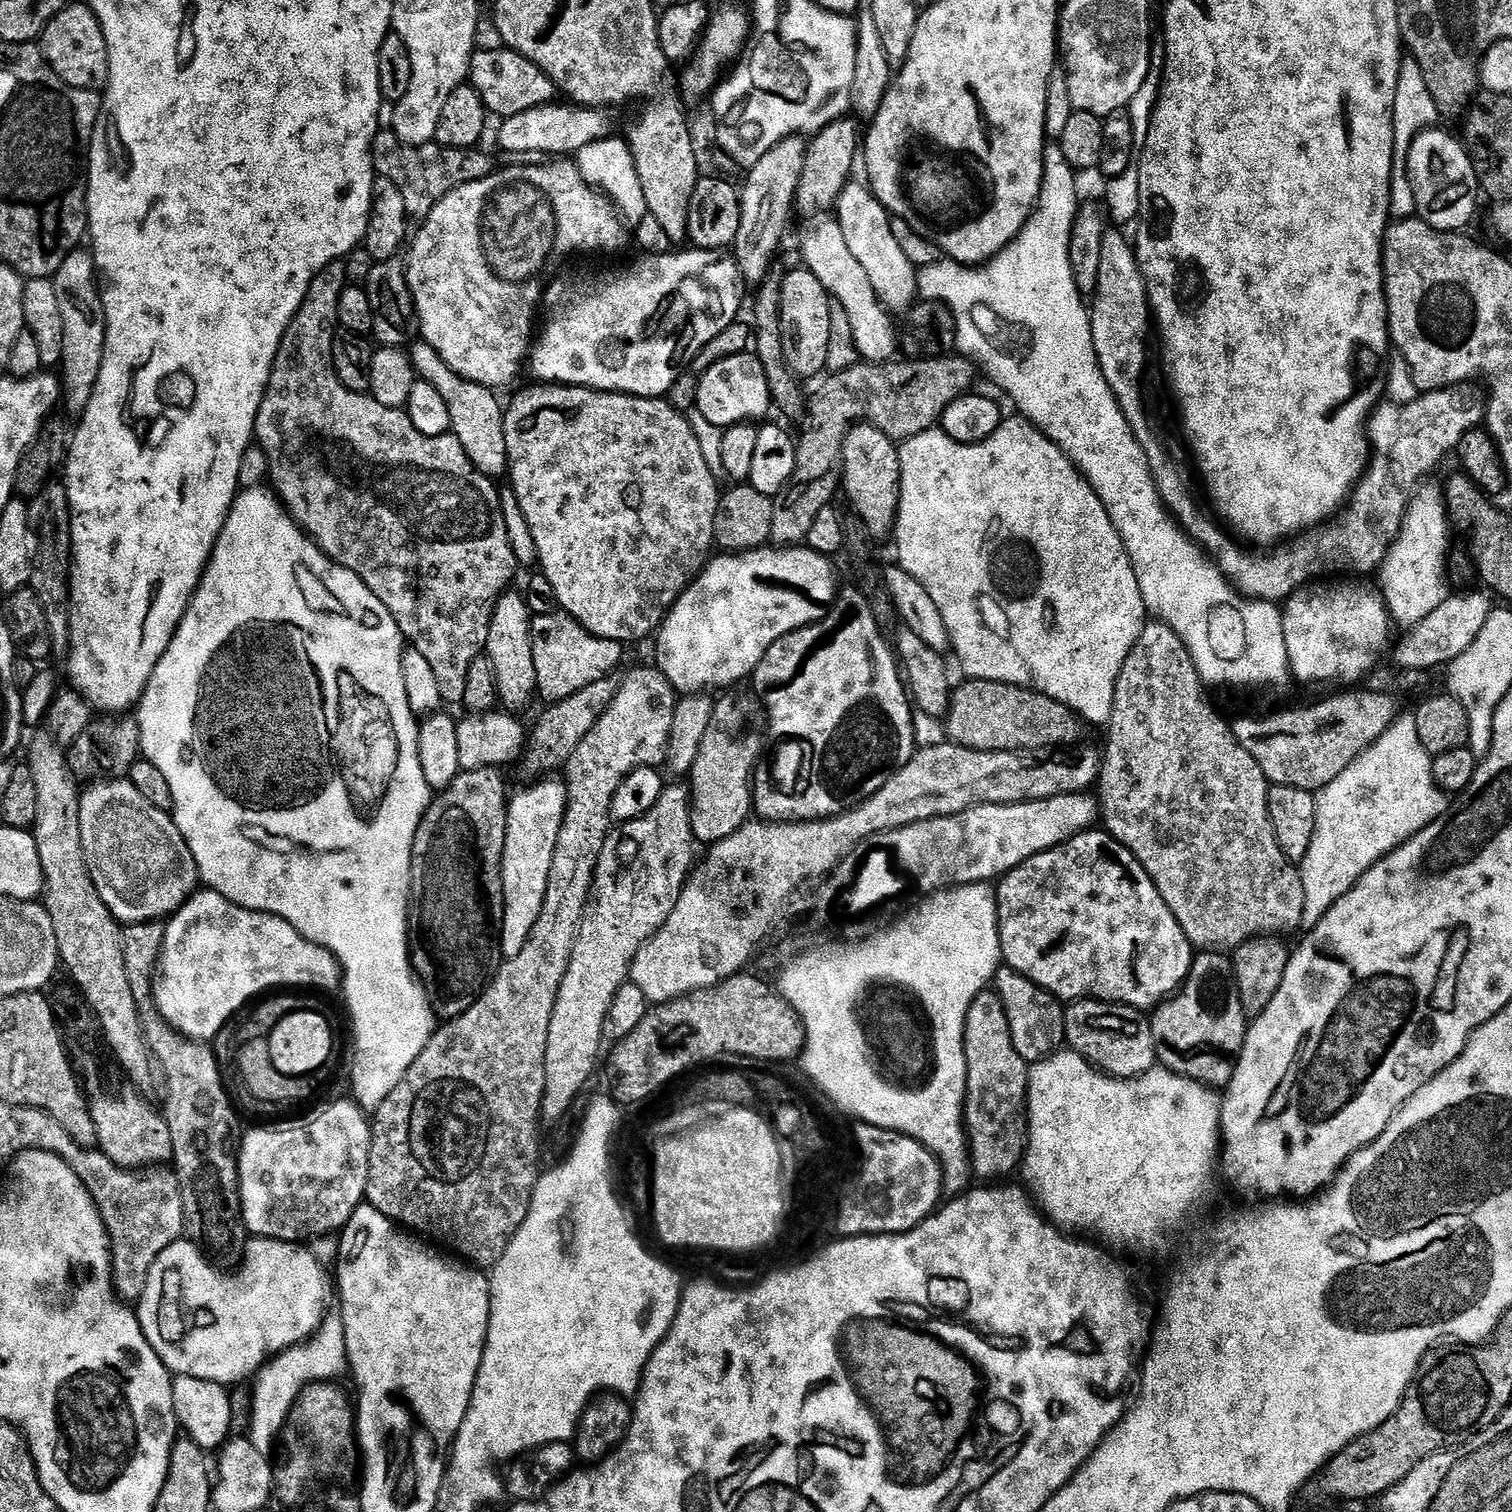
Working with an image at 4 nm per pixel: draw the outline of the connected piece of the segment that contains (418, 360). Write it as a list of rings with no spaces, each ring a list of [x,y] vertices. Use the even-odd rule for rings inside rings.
[[[423,342],[413,343],[410,355],[417,377],[430,382],[438,390],[438,394],[442,394],[442,399],[450,410],[451,435],[456,436],[458,442],[462,442],[472,465],[493,480],[499,479],[500,475],[503,477],[508,469],[504,429],[506,408],[503,403],[500,405],[500,400],[496,397],[499,395],[493,389],[484,388],[459,376],[453,368],[446,366],[446,362],[438,354],[438,350],[434,350],[434,346]]]

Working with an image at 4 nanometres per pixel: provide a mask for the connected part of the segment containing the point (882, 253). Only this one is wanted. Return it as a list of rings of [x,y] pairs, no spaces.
[[[849,182],[834,205],[835,219],[842,226],[842,234],[846,234],[846,243],[850,245],[854,258],[862,262],[862,270],[870,278],[870,286],[880,295],[880,302],[886,308],[909,309],[917,299],[916,273],[918,269],[906,258],[902,246],[898,246],[898,238],[894,238],[892,216],[888,209],[882,206],[871,187],[867,183]]]

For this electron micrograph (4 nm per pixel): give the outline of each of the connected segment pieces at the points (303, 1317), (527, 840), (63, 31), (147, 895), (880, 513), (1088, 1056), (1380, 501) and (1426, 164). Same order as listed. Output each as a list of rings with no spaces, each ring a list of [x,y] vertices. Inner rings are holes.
[[[257,1236],[247,1241],[248,1257],[244,1265],[237,1272],[223,1272],[215,1268],[188,1238],[166,1246],[150,1270],[144,1297],[138,1301],[138,1315],[150,1346],[169,1372],[233,1386],[247,1376],[255,1377],[281,1352],[311,1340],[324,1317],[329,1315],[328,1299],[331,1296],[333,1299],[334,1284],[329,1269],[327,1272],[308,1248],[311,1247],[300,1242]]]
[[[544,778],[541,784],[532,784],[513,795],[508,802],[506,822],[506,846],[504,847],[504,928],[502,924],[502,952],[505,957],[517,956],[526,946],[538,918],[544,910],[548,883],[554,862],[554,850],[558,846],[558,834],[562,830],[564,816],[568,813],[568,790],[563,779]]]
[[[69,3],[44,28],[42,37],[44,57],[48,59],[58,78],[75,88],[100,92],[107,89],[110,78],[110,58],[106,38],[102,34],[100,19],[97,18],[87,3]]]
[[[103,778],[80,793],[82,850],[90,878],[106,906],[121,925],[141,924],[147,920],[164,920],[177,912],[201,883],[200,871],[186,838],[165,809],[154,806],[128,778]]]
[[[861,422],[852,426],[844,439],[844,470],[842,486],[847,492],[853,511],[864,520],[871,530],[877,528],[891,529],[896,522],[896,513],[900,510],[900,454],[897,445],[881,431],[879,425],[871,422]]]
[[[1078,1000],[1067,1005],[1064,1021],[1067,1047],[1083,1056],[1093,1068],[1118,1080],[1134,1080],[1157,1067],[1156,1039],[1149,1017],[1139,1008],[1106,1004],[1102,1000]]]
[[[1115,230],[1105,234],[1102,244],[1101,270],[1098,276],[1097,290],[1090,304],[1092,318],[1092,333],[1094,334],[1094,350],[1098,354],[1098,362],[1102,366],[1102,374],[1106,374],[1106,382],[1122,410],[1126,414],[1126,422],[1134,430],[1146,458],[1150,462],[1152,477],[1160,495],[1160,503],[1178,521],[1181,528],[1206,549],[1217,568],[1223,572],[1228,583],[1236,589],[1239,595],[1248,600],[1264,600],[1267,602],[1284,602],[1293,596],[1298,589],[1307,585],[1313,578],[1340,578],[1345,574],[1355,574],[1364,578],[1367,572],[1375,573],[1392,544],[1404,529],[1404,518],[1413,497],[1427,481],[1428,475],[1447,458],[1459,449],[1460,443],[1468,432],[1479,429],[1486,420],[1486,400],[1483,395],[1475,392],[1472,386],[1453,386],[1441,388],[1439,392],[1420,394],[1416,400],[1408,404],[1381,402],[1376,405],[1366,431],[1370,441],[1370,463],[1363,476],[1353,487],[1346,507],[1335,518],[1299,534],[1293,535],[1287,542],[1281,543],[1281,548],[1273,552],[1244,552],[1240,544],[1235,544],[1210,517],[1204,513],[1200,500],[1196,497],[1196,484],[1192,481],[1192,472],[1188,464],[1164,441],[1164,436],[1152,425],[1148,417],[1148,400],[1144,397],[1144,370],[1148,364],[1148,339],[1152,336],[1154,326],[1154,308],[1148,296],[1148,282],[1140,271],[1136,261],[1133,245],[1124,241],[1124,236]]]
[[[1439,128],[1425,129],[1411,144],[1410,174],[1414,186],[1419,219],[1440,232],[1463,231],[1473,218],[1480,199],[1481,186],[1476,166],[1469,158],[1467,147]]]

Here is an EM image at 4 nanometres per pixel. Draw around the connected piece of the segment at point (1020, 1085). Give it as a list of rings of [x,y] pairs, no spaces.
[[[985,990],[974,998],[966,1014],[964,1031],[964,1053],[966,1054],[966,1094],[964,1095],[964,1130],[968,1137],[970,1168],[980,1182],[1000,1182],[1020,1163],[1026,1160],[1028,1150],[1028,1074],[1030,1065],[1014,1050],[1014,1038],[1010,1034],[1010,1022],[1006,1018],[1006,1006],[994,990]]]

